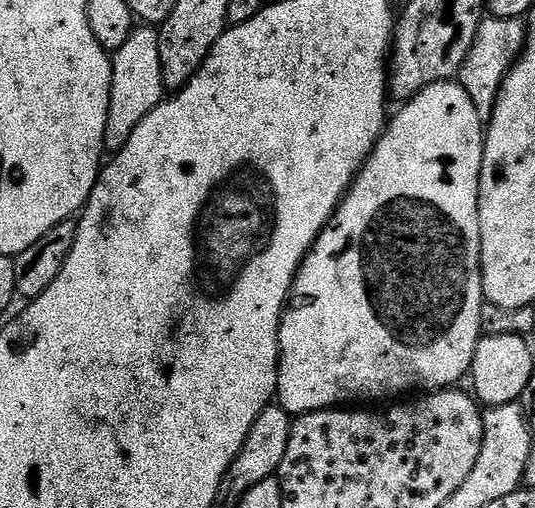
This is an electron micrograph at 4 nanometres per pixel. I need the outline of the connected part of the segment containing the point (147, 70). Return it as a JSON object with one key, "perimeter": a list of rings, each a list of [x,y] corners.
{"perimeter":[[[153,27],[134,28],[131,39],[123,43],[112,54],[113,74],[111,75],[111,107],[107,111],[107,131],[105,132],[105,148],[110,154],[115,154],[125,146],[127,139],[131,139],[131,134],[135,132],[135,127],[155,111],[155,107],[160,105],[166,96],[165,80],[163,79],[163,67],[159,63],[159,32]]]}

